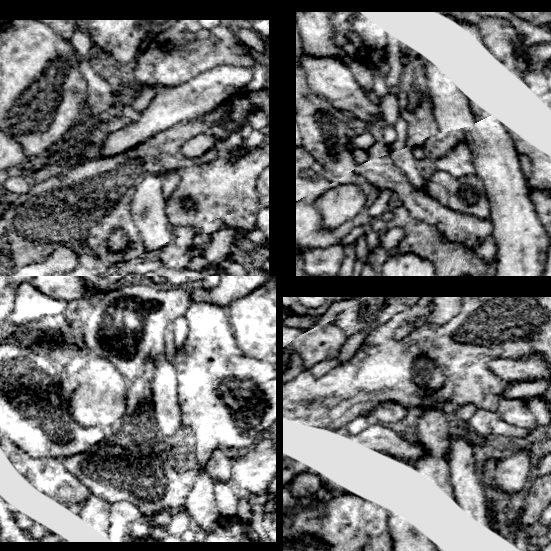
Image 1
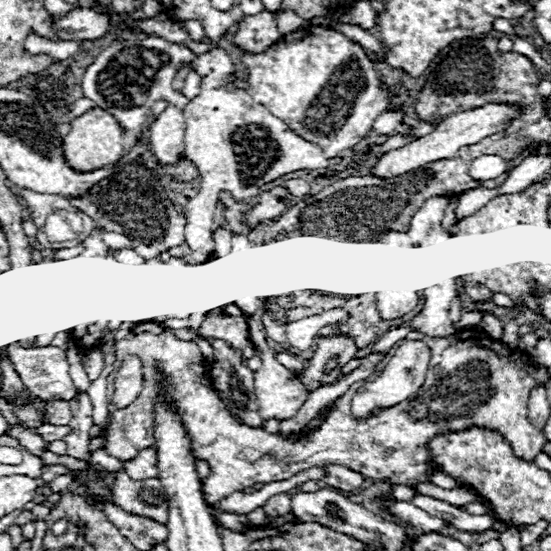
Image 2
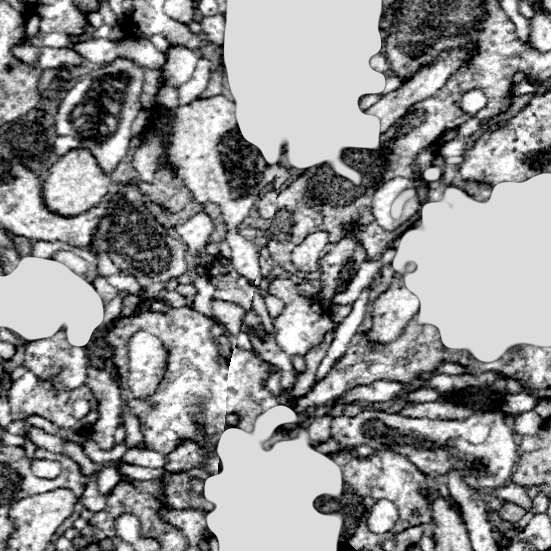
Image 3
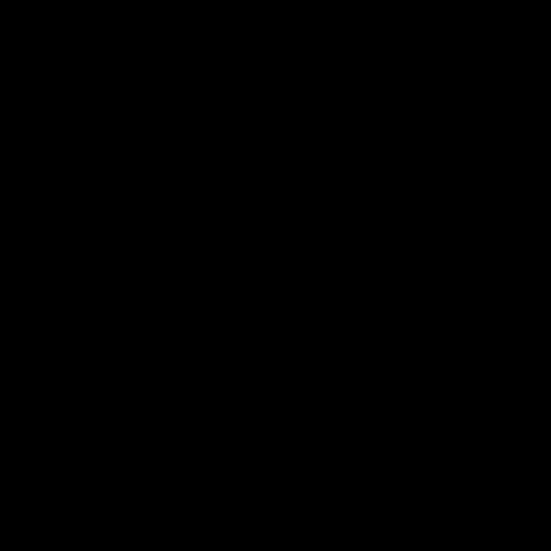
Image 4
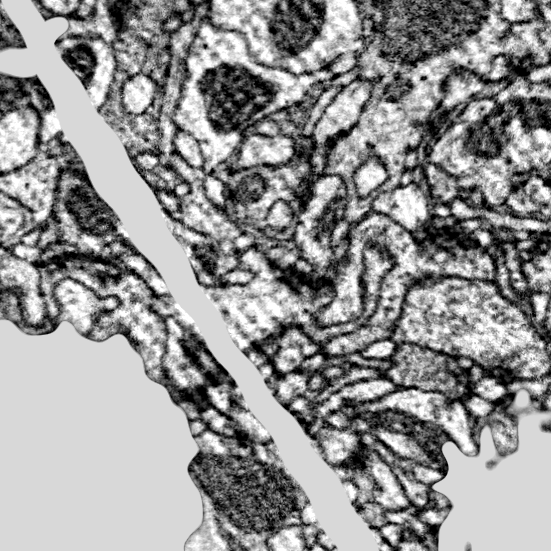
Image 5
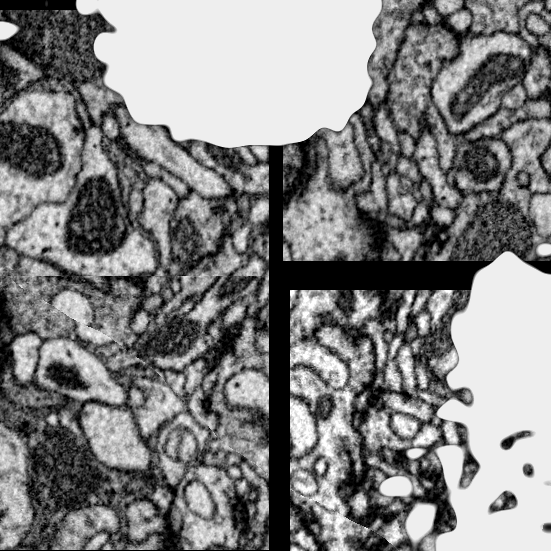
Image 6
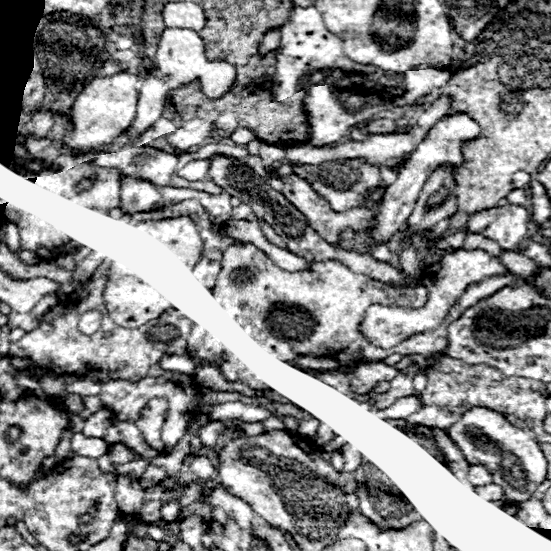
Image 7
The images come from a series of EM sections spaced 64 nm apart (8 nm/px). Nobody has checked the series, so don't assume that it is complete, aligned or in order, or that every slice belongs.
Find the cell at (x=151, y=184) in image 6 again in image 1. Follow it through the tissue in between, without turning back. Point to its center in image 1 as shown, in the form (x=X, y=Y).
(x=254, y=470)

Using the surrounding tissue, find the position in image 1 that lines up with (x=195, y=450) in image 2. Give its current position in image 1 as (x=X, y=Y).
(x=511, y=149)

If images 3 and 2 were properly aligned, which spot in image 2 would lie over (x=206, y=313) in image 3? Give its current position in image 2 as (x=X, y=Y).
(x=196, y=339)

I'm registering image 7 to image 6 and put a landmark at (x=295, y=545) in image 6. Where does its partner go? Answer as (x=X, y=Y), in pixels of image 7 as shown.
(x=42, y=288)

